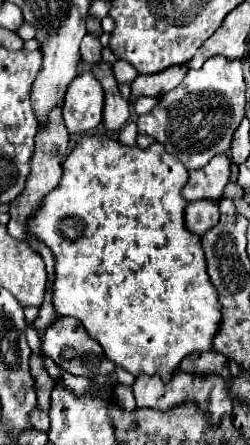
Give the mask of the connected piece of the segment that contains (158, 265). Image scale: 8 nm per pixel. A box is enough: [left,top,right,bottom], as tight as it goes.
[28,135,220,377]

